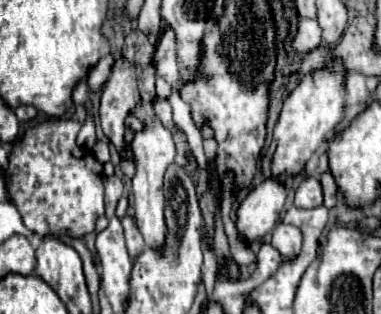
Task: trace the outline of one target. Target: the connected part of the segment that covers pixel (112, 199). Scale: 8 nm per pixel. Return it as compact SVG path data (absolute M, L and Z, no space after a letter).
M116 176L106 177L104 181L105 216L108 219L114 217L114 211L122 195L122 182Z

